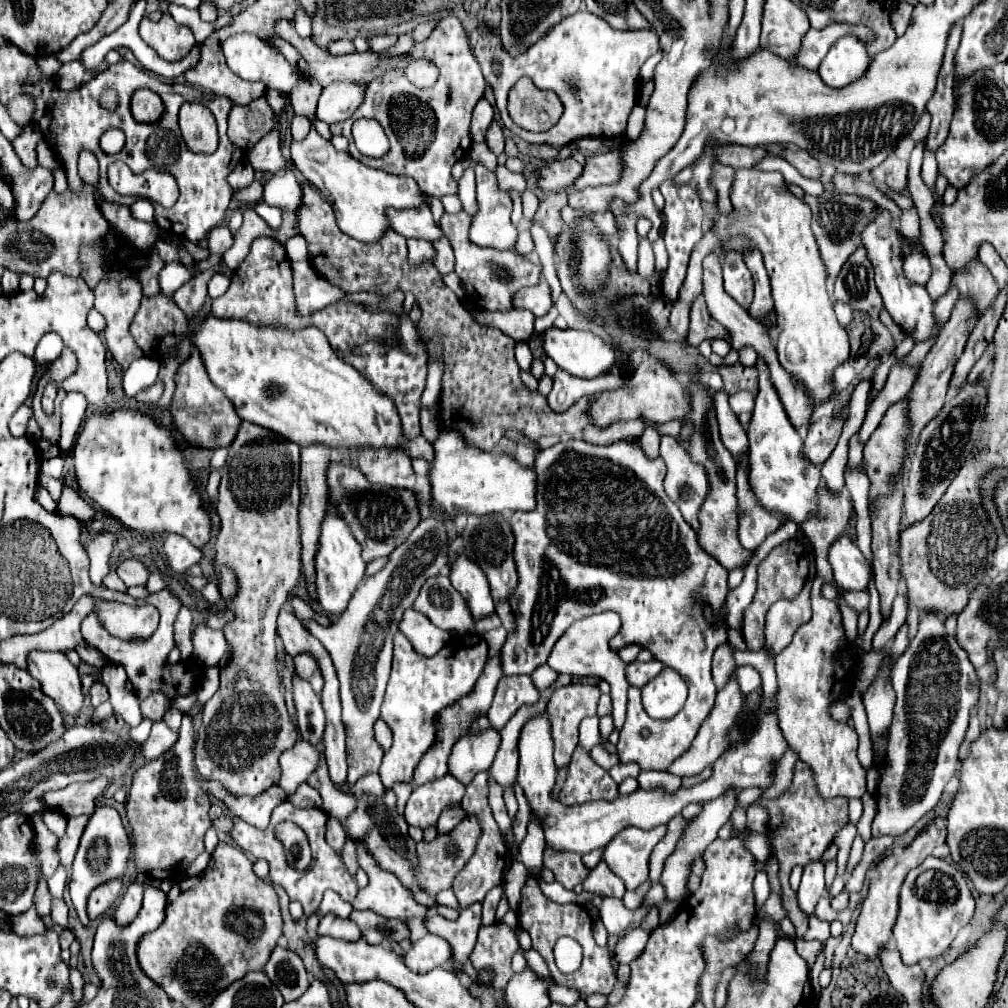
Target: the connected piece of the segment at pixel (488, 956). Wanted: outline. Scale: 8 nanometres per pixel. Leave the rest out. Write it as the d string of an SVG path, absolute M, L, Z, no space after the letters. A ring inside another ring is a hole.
M502 923L482 925L478 931L470 961L476 969L492 967L496 971L494 987L502 989L514 975L514 971L510 969L510 959L516 949L518 949L518 941L514 931L508 925L502 925Z

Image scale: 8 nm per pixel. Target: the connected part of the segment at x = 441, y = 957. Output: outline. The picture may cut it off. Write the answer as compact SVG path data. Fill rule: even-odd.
M428 933L426 937L412 941L402 959L406 959L406 967L410 967L412 971L430 971L434 967L446 965L450 961L450 953L452 949L446 939Z

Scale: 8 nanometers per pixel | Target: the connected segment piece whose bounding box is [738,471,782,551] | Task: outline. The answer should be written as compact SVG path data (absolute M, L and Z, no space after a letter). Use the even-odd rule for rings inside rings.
M738 471L738 507L740 507L740 529L738 537L744 549L756 549L770 533L774 533L782 519L768 513L764 507L760 507L756 501L742 503L742 493L750 493L746 471Z

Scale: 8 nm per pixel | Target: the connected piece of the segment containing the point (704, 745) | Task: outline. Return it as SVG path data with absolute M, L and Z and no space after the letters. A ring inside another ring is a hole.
M732 675L730 681L718 691L714 711L710 713L710 717L708 717L708 719L704 721L704 725L700 727L700 731L698 731L698 735L696 735L692 747L690 747L680 759L676 759L676 761L668 767L668 771L674 773L674 775L678 775L678 777L686 777L686 775L696 775L696 773L700 773L702 769L710 767L710 765L726 751L726 747L730 745L730 743L726 741L726 739L728 739L728 737L726 737L726 731L728 731L728 727L732 725L732 721L734 721L736 713L740 711L742 703L744 703L744 693L740 691L736 677Z

